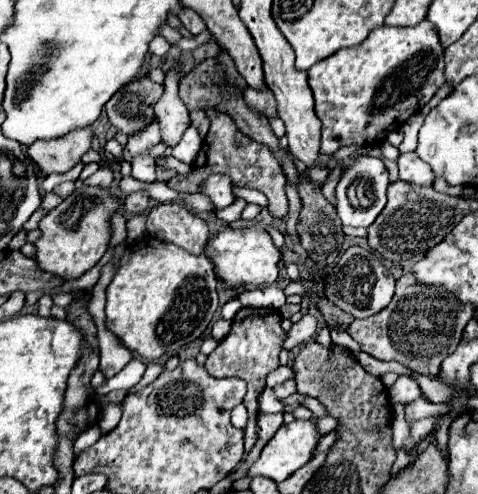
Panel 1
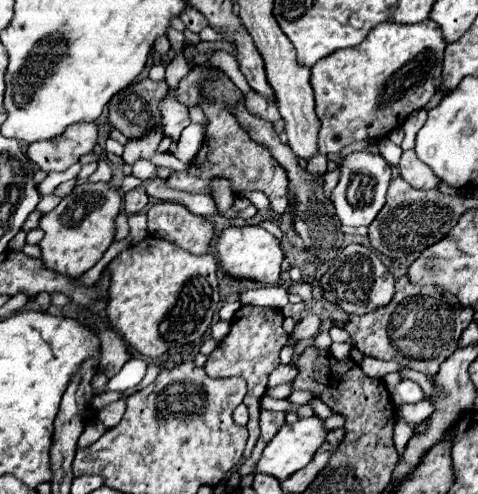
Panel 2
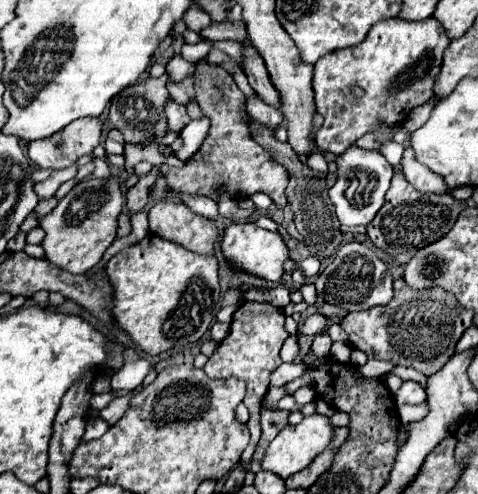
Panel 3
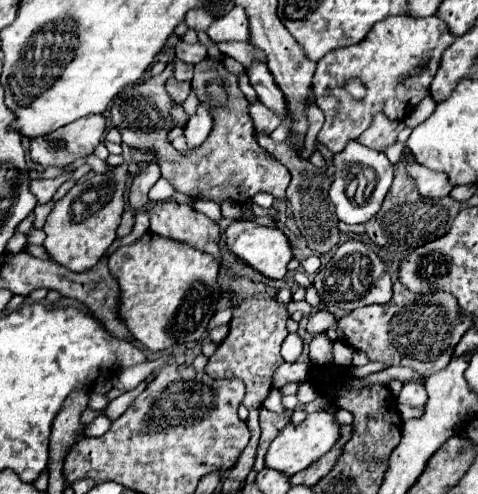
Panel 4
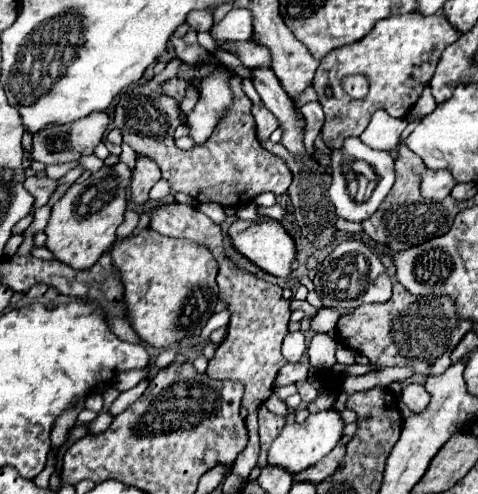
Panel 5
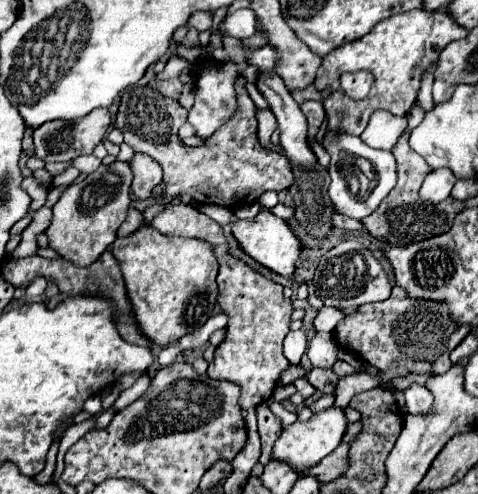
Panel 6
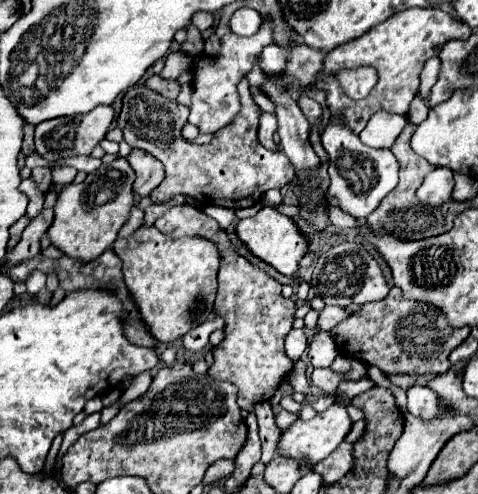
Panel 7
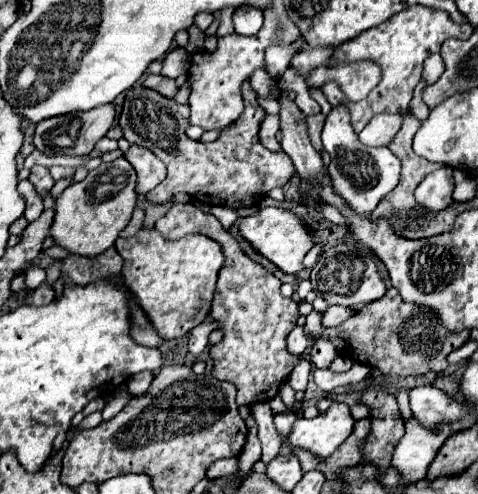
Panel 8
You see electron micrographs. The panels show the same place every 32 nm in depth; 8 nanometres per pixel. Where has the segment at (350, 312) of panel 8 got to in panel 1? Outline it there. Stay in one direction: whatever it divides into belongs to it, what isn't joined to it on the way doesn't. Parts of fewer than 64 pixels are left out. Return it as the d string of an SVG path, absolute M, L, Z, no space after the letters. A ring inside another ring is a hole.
M304 314L302 320L298 320L298 322L292 326L292 330L288 332L286 342L284 342L284 348L294 348L296 344L312 338L312 336L316 334L316 330L318 330L316 318L310 316L310 314Z

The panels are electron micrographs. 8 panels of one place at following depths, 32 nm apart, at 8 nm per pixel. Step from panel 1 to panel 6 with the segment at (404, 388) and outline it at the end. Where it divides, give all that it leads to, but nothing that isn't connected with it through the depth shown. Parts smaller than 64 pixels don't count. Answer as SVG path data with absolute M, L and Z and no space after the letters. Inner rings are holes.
M412 384L404 392L404 396L406 396L406 410L410 414L428 414L428 412L432 412L434 396L432 396L432 392L428 392L426 386Z

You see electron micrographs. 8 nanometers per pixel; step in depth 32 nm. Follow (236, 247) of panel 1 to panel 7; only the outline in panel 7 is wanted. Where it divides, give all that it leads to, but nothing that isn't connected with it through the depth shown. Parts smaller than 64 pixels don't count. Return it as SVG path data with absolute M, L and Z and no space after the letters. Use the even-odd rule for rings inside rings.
M264 206L256 216L240 220L236 226L236 234L250 248L252 254L256 254L264 262L272 264L278 272L282 272L286 276L294 276L298 272L300 260L304 258L304 254L308 252L308 246L310 246L306 236L298 230L296 222L290 216L278 212L274 206Z

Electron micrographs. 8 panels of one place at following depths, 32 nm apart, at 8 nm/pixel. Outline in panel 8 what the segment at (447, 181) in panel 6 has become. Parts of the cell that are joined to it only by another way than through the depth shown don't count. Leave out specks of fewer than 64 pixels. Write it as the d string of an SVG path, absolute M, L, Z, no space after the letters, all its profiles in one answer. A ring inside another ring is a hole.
M440 168L430 172L422 184L416 188L414 198L420 208L428 212L440 212L452 204L452 190L454 190L454 178L452 168Z

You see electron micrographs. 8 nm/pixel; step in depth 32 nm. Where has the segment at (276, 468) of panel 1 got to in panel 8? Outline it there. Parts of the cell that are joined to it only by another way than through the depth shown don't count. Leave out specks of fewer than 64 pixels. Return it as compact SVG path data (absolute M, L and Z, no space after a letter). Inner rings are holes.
M332 402L330 408L316 418L298 418L288 440L292 448L306 448L326 458L352 434L354 424L356 420L350 414L350 406Z

